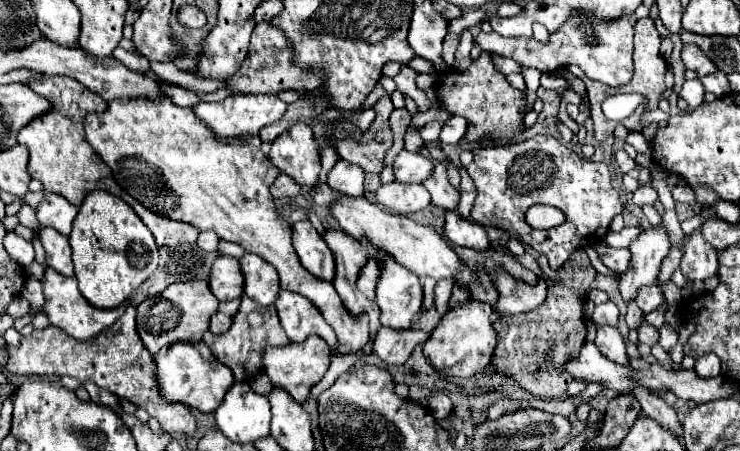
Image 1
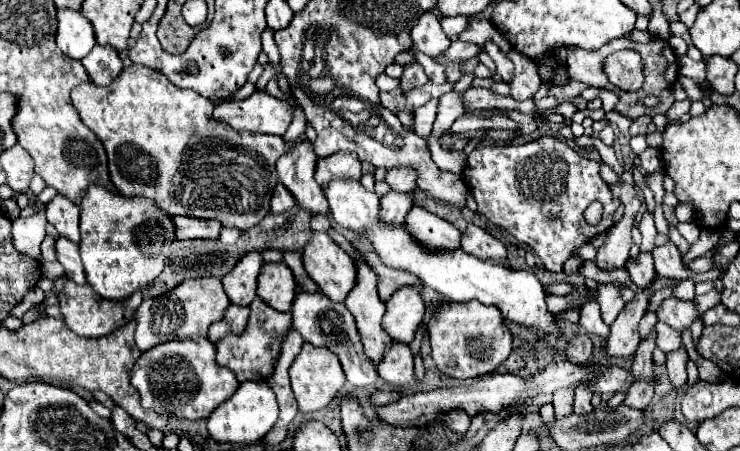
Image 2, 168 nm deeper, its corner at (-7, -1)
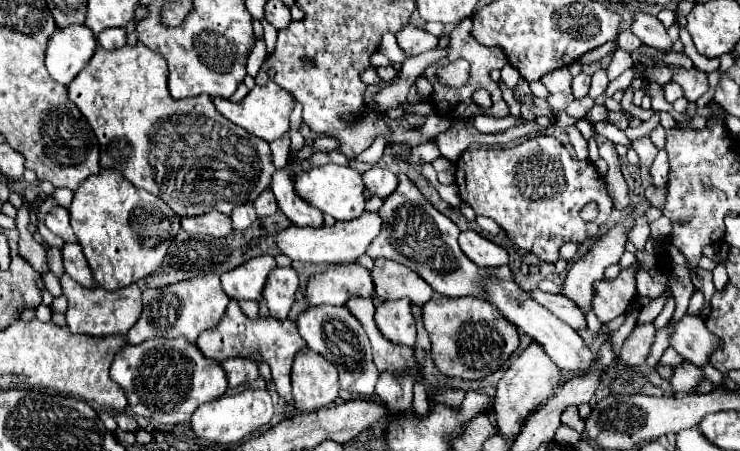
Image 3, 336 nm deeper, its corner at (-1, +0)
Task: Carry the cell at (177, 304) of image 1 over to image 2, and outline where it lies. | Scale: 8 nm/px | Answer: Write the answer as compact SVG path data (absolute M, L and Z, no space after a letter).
M200 278L200 280L184 280L174 290L158 296L148 298L142 302L142 306L136 310L136 346L144 352L152 346L176 338L196 338L206 336L208 326L212 322L218 322L224 318L226 308L230 306L230 300L222 288L220 278Z

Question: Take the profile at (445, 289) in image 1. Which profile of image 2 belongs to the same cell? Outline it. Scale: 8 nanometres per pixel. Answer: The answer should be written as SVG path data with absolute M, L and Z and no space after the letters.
M402 342L392 344L384 354L384 360L378 364L378 374L388 384L400 390L416 384L418 380L414 374L414 358L408 344L402 344Z

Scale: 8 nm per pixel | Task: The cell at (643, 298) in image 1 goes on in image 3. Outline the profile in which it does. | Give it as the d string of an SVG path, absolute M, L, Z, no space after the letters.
M684 315L670 333L670 347L700 367L708 361L710 351L718 347L718 339L714 339L714 335L706 329L700 315Z

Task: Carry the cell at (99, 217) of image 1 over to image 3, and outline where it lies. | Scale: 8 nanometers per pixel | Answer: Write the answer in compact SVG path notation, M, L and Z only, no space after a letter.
M100 171L98 175L90 175L90 179L76 189L68 211L94 281L106 291L124 289L154 273L174 235L180 231L178 215L174 215L162 199L126 183L118 171Z

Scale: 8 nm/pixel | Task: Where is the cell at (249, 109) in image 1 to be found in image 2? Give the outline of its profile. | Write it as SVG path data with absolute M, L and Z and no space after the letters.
M262 90L244 100L218 104L214 108L214 116L228 122L238 132L248 130L282 136L292 122L292 106Z

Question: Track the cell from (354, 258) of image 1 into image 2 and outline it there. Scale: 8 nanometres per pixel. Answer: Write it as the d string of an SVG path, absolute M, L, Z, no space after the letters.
M356 260L356 268L358 268L358 280L356 286L350 290L350 294L346 296L346 308L352 312L356 320L366 356L372 358L374 364L378 364L384 358L386 348L394 344L394 338L390 338L382 328L382 316L386 310L384 302L376 292L374 270L360 260Z

